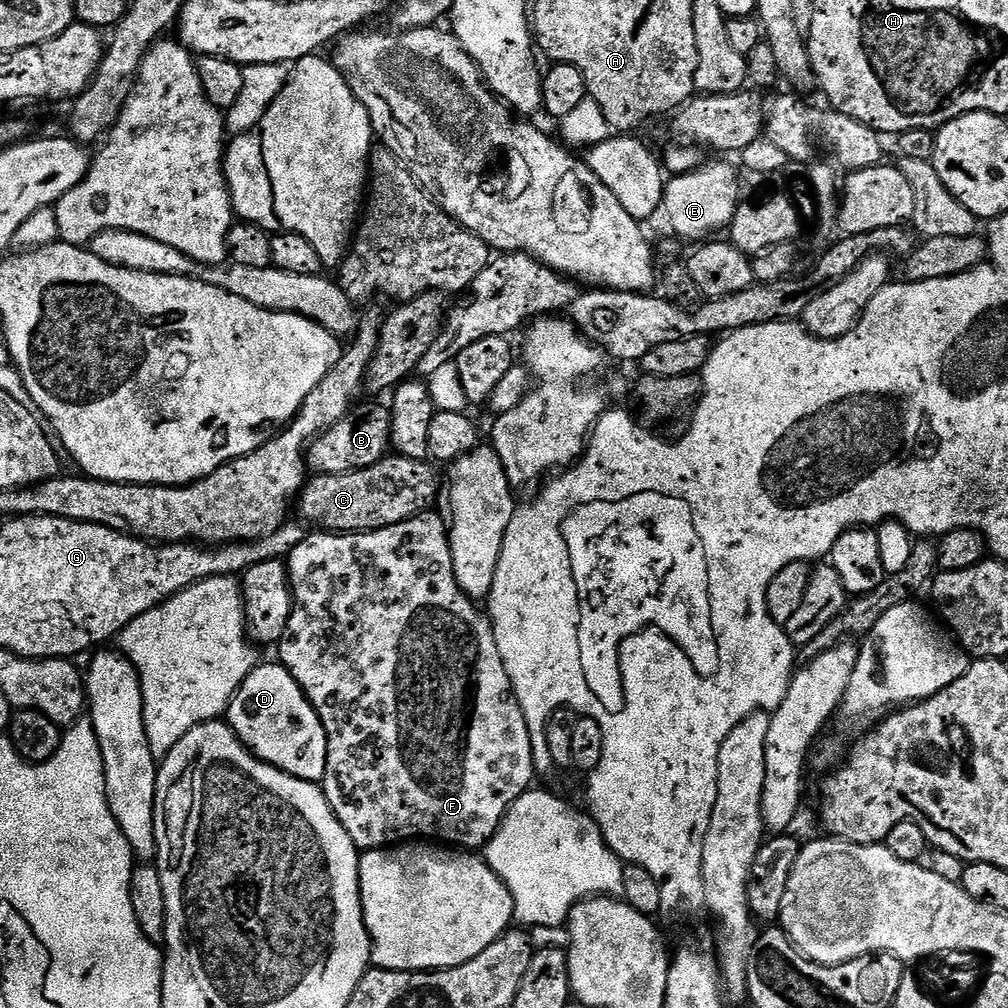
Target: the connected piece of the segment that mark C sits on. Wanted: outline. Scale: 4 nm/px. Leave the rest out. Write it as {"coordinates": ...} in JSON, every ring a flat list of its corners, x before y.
{"coordinates":[[390,454,377,464,366,469,353,470,346,474,315,475,302,488,298,503,302,517,307,523,318,524,318,528,337,533,357,533,384,528,400,523,417,513,425,513,436,498,438,478,429,461,410,459,406,456]]}

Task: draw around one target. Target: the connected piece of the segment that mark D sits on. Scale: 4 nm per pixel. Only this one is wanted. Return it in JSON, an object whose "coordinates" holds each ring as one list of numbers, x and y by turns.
{"coordinates":[[273,662,257,666,236,691,226,720,256,759,273,764,280,771,297,776,300,780,323,781,328,735,324,733,312,703,304,697,304,691,283,664]]}

